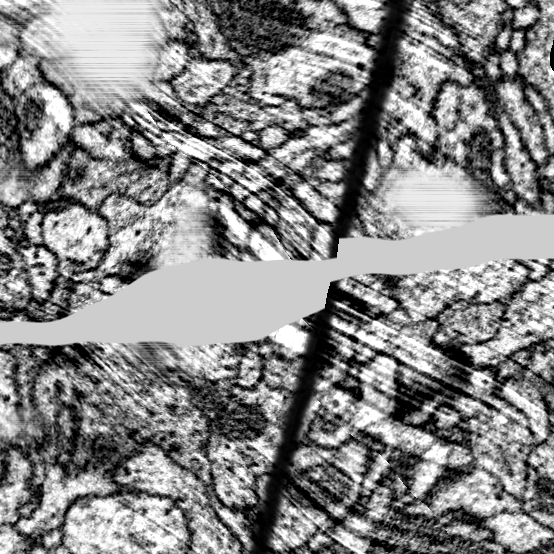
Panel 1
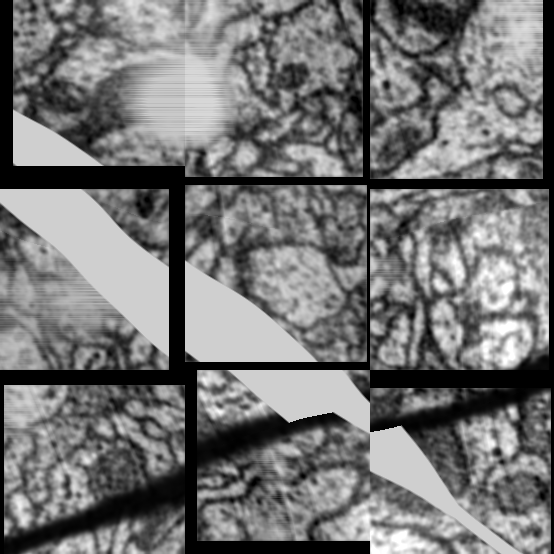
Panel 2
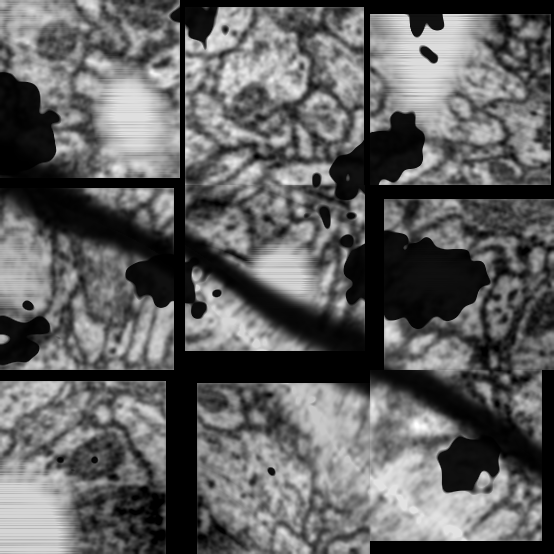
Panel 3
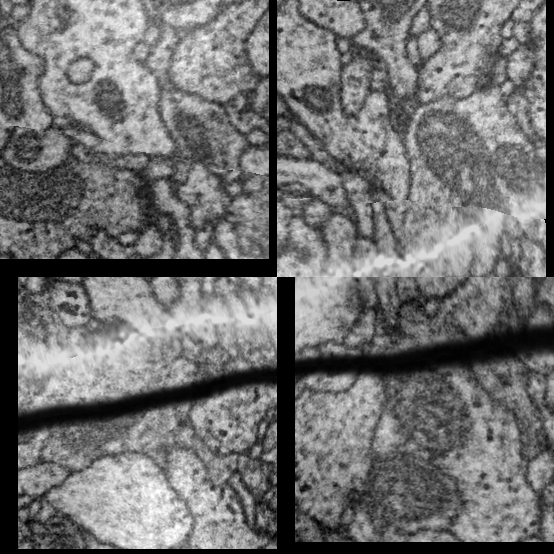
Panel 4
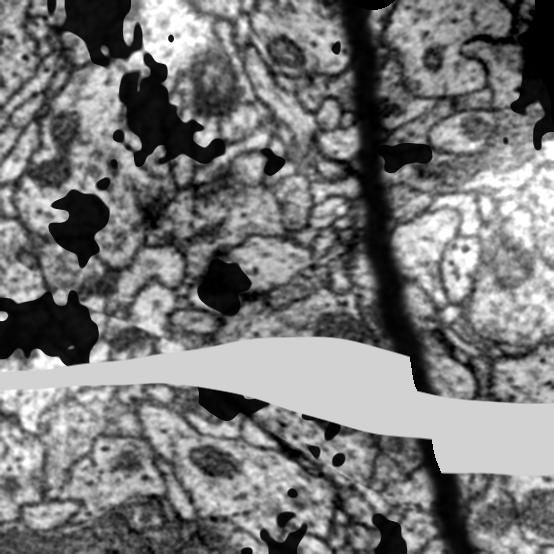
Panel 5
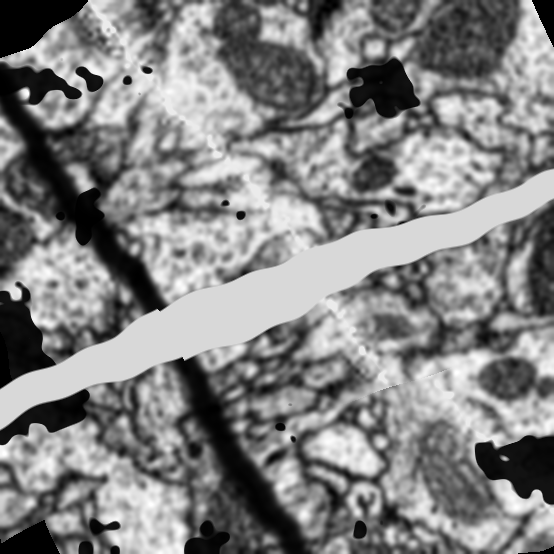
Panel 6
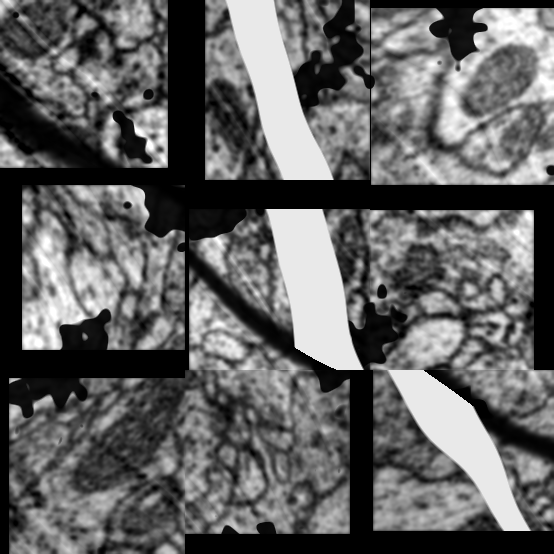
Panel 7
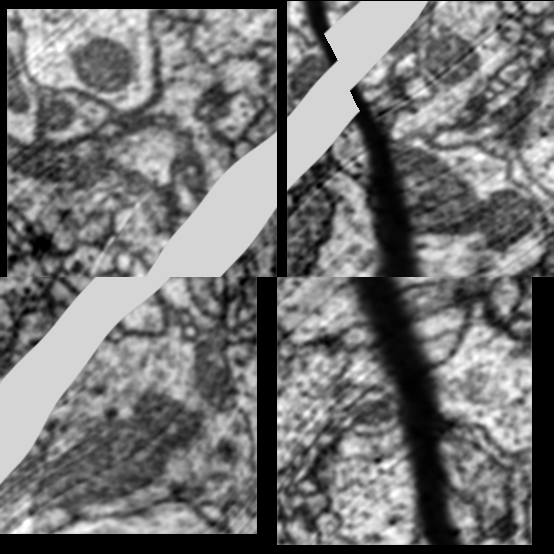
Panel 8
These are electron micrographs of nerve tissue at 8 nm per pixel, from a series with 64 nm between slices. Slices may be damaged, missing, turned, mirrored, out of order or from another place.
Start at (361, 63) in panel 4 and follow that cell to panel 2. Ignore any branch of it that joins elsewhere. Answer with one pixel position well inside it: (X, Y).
(258, 64)

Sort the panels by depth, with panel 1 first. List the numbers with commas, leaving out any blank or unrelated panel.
1, 5, 3, 2, 4, 6, 8, 7

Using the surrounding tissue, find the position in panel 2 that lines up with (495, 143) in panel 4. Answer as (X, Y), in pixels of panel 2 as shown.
(77, 84)

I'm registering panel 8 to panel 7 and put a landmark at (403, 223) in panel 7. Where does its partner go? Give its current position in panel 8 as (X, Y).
(142, 139)

